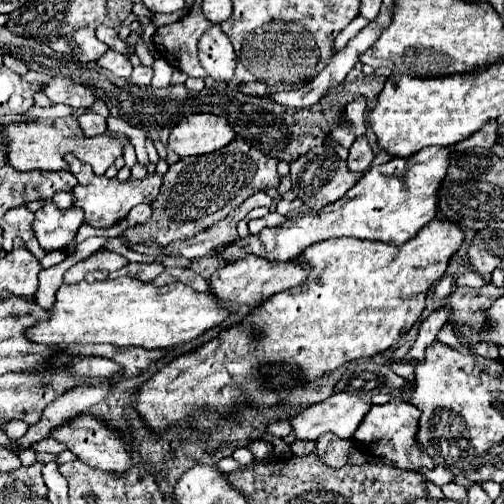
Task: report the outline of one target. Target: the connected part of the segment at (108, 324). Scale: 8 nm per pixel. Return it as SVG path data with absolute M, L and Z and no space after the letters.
M131 277L119 279L105 279L105 281L79 281L75 285L63 283L55 295L55 303L49 309L49 317L45 321L35 323L27 329L27 335L33 343L41 345L57 345L65 347L71 343L109 343L115 347L145 347L145 349L167 349L175 345L183 345L203 331L223 323L229 317L229 309L217 305L211 293L197 293L183 283L173 283L167 287L157 289L153 283L143 283Z

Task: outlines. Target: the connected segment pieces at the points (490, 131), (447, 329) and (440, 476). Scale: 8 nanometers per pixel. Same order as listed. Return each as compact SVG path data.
M491 120L489 123L485 124L483 128L479 130L479 133L477 133L477 135L469 137L467 141L455 143L455 145L453 145L453 153L455 153L455 151L463 153L463 151L469 151L469 149L475 149L475 147L479 147L479 149L491 149L491 147L496 142L497 128L497 120Z
M449 321L449 323L445 323L445 325L441 327L441 331L437 333L437 339L441 339L442 343L453 347L453 349L457 349L458 351L473 353L471 349L465 349L465 347L458 342L455 336L455 327L453 327L453 323L451 323L451 321Z
M433 467L433 469L417 469L417 473L423 473L429 481L433 481L435 485L445 485L445 483L449 483L449 481L453 481L453 473L451 471L447 471L445 467Z

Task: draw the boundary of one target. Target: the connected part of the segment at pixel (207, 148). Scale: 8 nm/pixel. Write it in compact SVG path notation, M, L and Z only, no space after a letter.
M193 113L183 117L169 135L169 149L179 157L213 153L235 139L235 131L227 119L209 113Z

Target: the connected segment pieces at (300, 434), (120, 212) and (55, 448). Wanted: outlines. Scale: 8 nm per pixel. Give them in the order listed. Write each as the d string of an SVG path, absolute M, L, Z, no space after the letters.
M341 395L341 399L321 401L307 407L289 423L297 439L317 439L327 431L339 435L341 439L351 439L369 407L371 399Z
M73 153L65 155L65 161L69 165L69 171L77 177L79 185L73 189L75 195L75 205L79 209L83 209L85 213L85 223L89 223L91 227L99 227L99 229L107 229L115 223L119 223L121 219L125 219L129 215L129 211L139 205L139 203L153 203L155 197L159 195L159 187L163 183L163 177L155 171L155 173L147 173L143 179L135 179L133 175L127 181L119 181L117 177L109 179L105 175L97 175L93 173L93 169L87 163L81 163Z
M43 439L43 441L39 441L35 447L31 445L31 451L35 451L35 453L53 453L53 455L57 455L57 453L61 453L61 451L65 451L65 445L63 443L57 443L55 439Z

